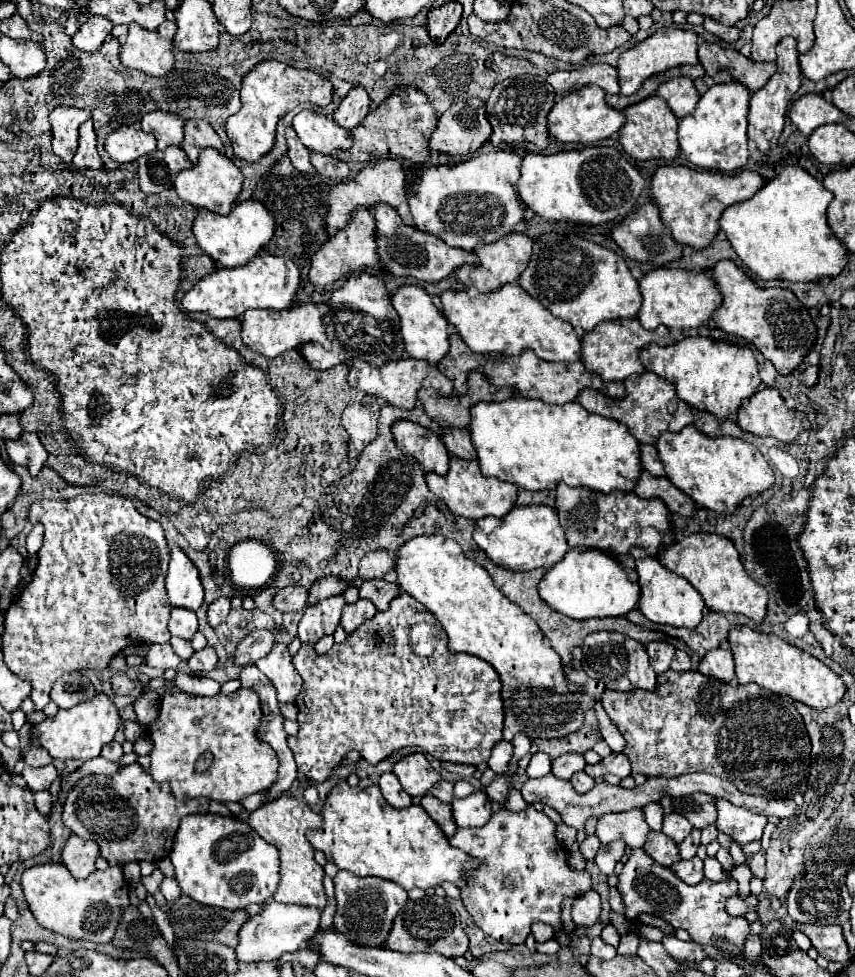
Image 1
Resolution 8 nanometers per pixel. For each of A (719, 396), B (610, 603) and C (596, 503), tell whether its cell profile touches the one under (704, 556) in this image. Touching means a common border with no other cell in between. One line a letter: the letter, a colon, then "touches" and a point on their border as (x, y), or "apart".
A: apart
B: apart
C: touches (664, 545)

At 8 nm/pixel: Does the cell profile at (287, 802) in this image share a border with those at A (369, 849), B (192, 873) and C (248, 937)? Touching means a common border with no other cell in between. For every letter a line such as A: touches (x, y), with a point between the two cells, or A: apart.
A: touches (313, 829)
B: touches (271, 844)
C: touches (298, 904)

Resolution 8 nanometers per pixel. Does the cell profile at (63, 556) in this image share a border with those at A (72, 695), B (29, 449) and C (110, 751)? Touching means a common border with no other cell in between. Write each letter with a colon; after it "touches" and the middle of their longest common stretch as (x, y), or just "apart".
A: touches (58, 678)
B: apart
C: apart

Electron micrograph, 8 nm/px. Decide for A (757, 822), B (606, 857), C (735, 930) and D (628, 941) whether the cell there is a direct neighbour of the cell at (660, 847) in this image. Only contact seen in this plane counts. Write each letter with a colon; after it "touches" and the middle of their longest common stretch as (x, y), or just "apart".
A: apart
B: apart
C: touches (653, 859)
D: apart

